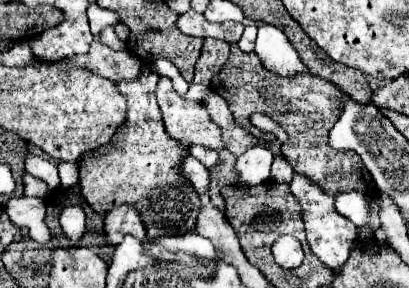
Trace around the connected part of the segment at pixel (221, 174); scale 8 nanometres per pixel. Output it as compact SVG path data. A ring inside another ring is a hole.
M220 149L218 155L220 161L214 167L210 167L210 199L220 211L224 211L224 199L220 197L220 189L236 179L232 173L236 157L228 149Z

